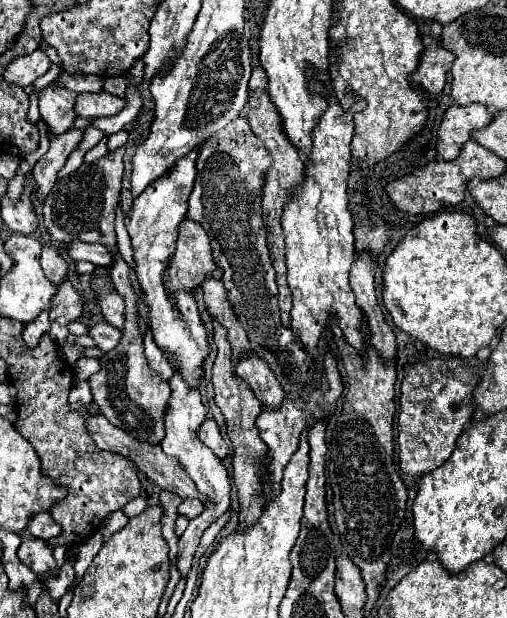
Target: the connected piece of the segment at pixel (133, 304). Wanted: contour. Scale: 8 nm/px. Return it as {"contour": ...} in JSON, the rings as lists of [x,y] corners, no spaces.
{"contour":[[[116,258],[112,264],[112,282],[118,294],[126,302],[126,322],[124,322],[124,336],[120,344],[106,352],[100,360],[100,372],[96,372],[88,382],[92,386],[94,402],[100,406],[102,414],[116,426],[128,432],[136,440],[144,440],[148,444],[160,444],[164,440],[164,410],[170,398],[170,386],[156,374],[144,356],[144,334],[138,326],[138,302],[136,292],[130,284],[130,268],[122,258]]]}

